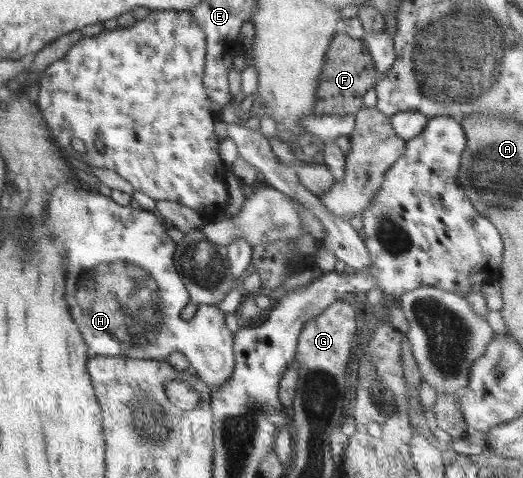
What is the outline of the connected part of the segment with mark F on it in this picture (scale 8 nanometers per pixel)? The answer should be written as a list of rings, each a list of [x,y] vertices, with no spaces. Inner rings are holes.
[[[336,32],[331,39],[331,45],[323,59],[323,71],[319,75],[315,109],[313,115],[356,114],[363,105],[363,95],[374,87],[379,80],[372,55],[362,39],[352,38],[341,32]]]

